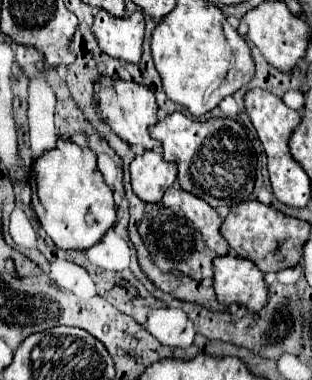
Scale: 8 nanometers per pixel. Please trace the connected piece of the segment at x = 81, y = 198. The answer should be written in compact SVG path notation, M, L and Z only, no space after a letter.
M59 140L57 148L43 152L43 156L33 162L33 172L39 198L33 200L33 210L41 228L59 250L87 250L115 224L113 192L105 184L103 174L97 168L97 158L89 148Z

